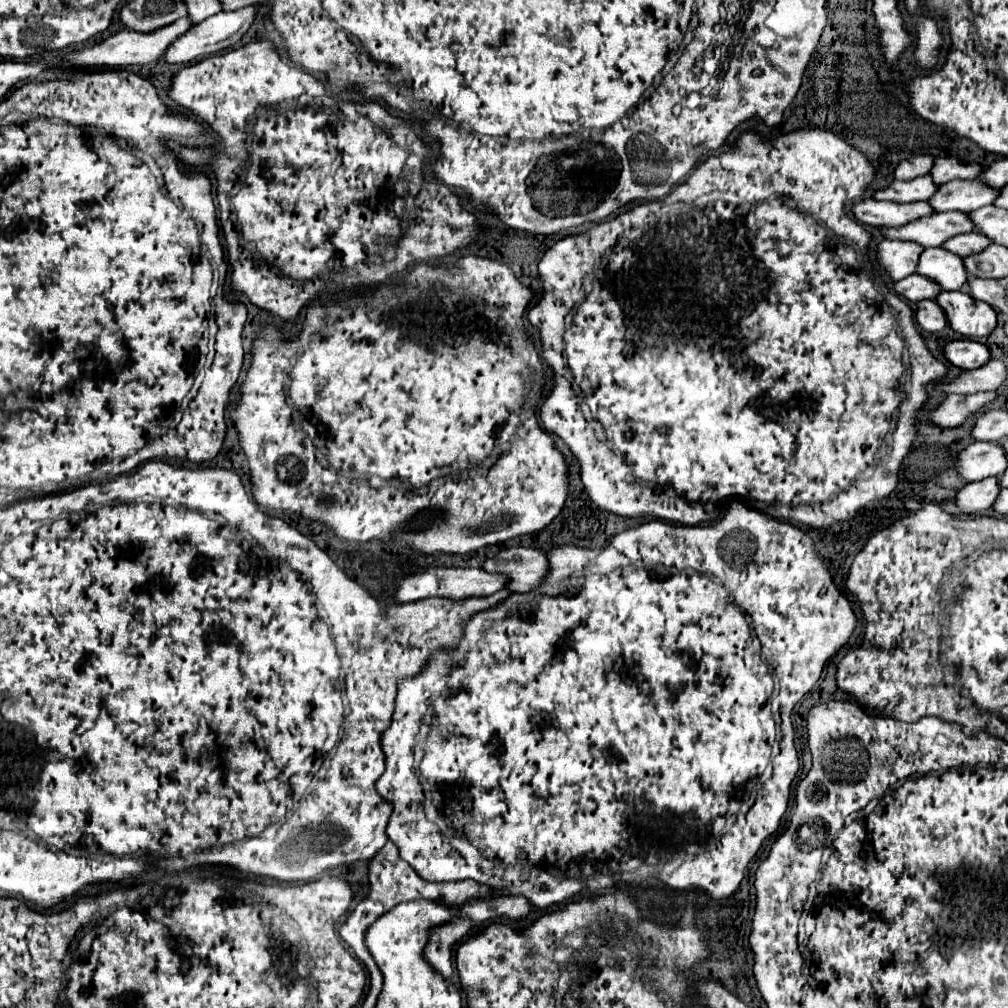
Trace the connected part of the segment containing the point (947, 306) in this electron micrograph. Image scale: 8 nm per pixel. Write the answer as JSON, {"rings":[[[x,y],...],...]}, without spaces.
{"rings":[[[942,292],[936,302],[946,312],[948,324],[954,328],[954,332],[966,338],[988,336],[998,324],[994,308],[982,304],[980,300],[970,300],[970,294],[966,292]]]}

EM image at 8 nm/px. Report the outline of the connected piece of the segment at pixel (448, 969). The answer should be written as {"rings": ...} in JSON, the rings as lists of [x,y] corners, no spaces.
{"rings":[[[460,918],[450,920],[450,924],[440,924],[438,928],[432,928],[422,958],[442,978],[448,980],[452,976],[452,946],[460,938],[464,938],[470,930],[472,930],[470,920],[460,920]]]}

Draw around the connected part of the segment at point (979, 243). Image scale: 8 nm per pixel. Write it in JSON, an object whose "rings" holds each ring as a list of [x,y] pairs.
{"rings":[[[970,232],[970,234],[960,234],[960,236],[946,240],[942,248],[966,258],[966,256],[982,252],[982,248],[986,248],[988,244],[992,244],[992,240],[986,240],[986,236],[982,236],[980,232]]]}

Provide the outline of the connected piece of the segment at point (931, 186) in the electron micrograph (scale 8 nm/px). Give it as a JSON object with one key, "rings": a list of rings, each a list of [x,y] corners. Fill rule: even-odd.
{"rings":[[[920,176],[908,182],[894,180],[886,190],[880,190],[874,194],[876,200],[887,200],[892,202],[916,202],[916,200],[930,200],[934,196],[938,184],[934,184],[932,176]]]}

